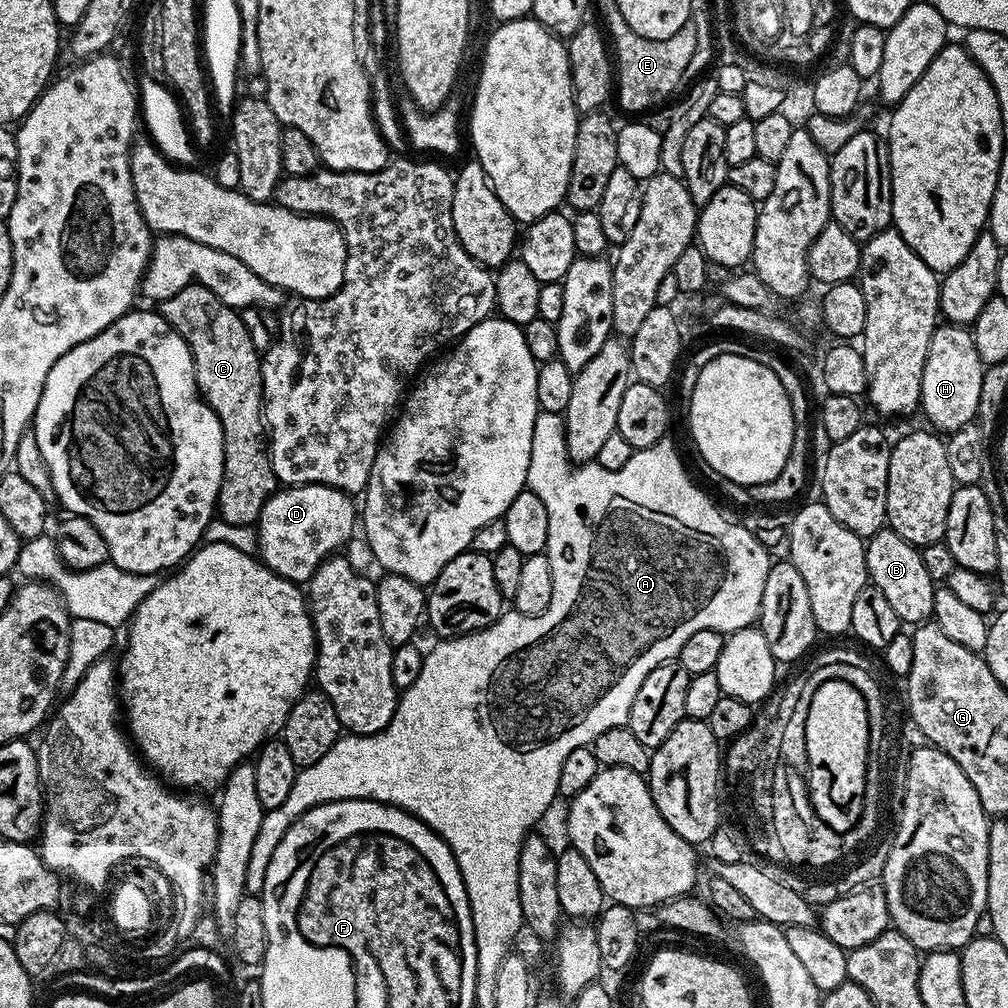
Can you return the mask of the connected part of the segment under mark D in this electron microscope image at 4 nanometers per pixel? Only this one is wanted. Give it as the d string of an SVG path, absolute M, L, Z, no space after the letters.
M298 484L281 487L262 506L262 514L255 525L258 541L259 559L273 572L282 578L300 586L318 570L318 566L329 556L339 553L340 548L352 536L352 531L358 528L358 508L352 505L353 497L346 492L340 492L325 484Z

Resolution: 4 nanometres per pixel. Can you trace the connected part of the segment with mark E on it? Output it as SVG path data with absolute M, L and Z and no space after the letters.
M616 24L606 30L614 30L614 35L610 37L611 47L614 49L614 92L620 96L620 104L628 112L644 112L647 108L652 108L655 104L660 104L676 87L680 84L680 79L688 76L690 58L694 58L696 49L696 33L691 27L685 26L665 40L648 40L642 42L642 37L634 30L630 30L628 24Z

